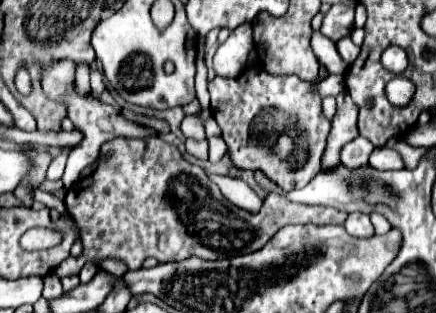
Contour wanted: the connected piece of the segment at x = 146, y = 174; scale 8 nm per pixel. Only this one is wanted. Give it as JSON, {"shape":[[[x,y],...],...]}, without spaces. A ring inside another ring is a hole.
{"shape":[[[156,135],[106,141],[100,147],[100,159],[98,169],[78,179],[66,193],[64,203],[70,217],[80,225],[84,253],[76,259],[62,261],[56,269],[58,277],[78,273],[84,263],[98,263],[98,259],[106,257],[124,261],[132,271],[140,269],[148,257],[156,257],[160,263],[182,261],[192,255],[202,259],[228,259],[258,251],[286,225],[340,225],[348,215],[332,207],[292,203],[280,193],[268,193],[260,211],[252,215],[226,201],[216,185],[208,181],[204,169],[188,163],[174,145],[164,143]],[[170,229],[178,233],[186,231],[188,241],[180,237],[164,243],[162,233]]]}

